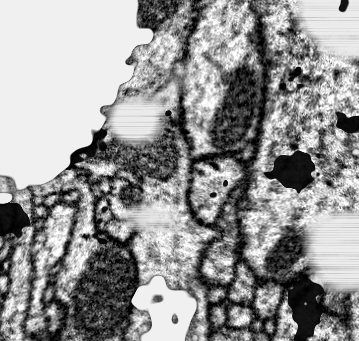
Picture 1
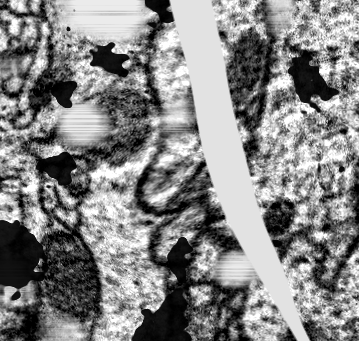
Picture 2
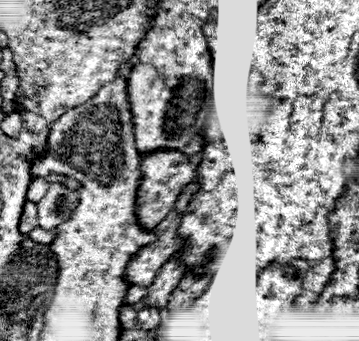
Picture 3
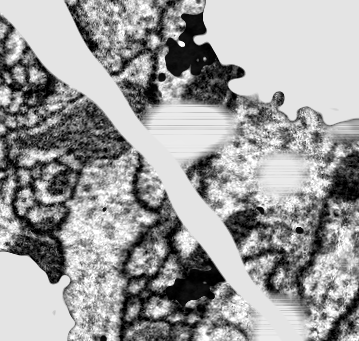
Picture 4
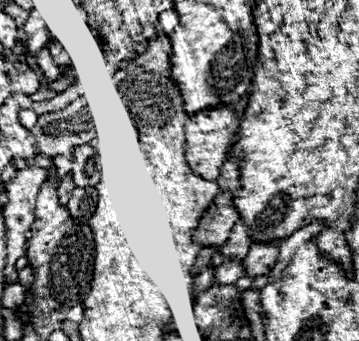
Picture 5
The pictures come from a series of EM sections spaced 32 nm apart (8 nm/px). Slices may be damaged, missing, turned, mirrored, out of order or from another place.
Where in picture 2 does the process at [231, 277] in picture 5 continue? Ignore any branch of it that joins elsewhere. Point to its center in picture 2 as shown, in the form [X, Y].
[201, 295]

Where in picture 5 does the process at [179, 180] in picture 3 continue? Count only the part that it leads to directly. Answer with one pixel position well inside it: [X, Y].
[208, 136]

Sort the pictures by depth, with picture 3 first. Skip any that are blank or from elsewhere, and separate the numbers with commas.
3, 2, 1, 4, 5

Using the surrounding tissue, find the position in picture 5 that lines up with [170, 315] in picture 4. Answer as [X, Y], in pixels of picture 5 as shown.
[243, 277]

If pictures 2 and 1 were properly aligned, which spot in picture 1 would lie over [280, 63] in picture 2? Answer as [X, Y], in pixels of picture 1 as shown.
[278, 94]

